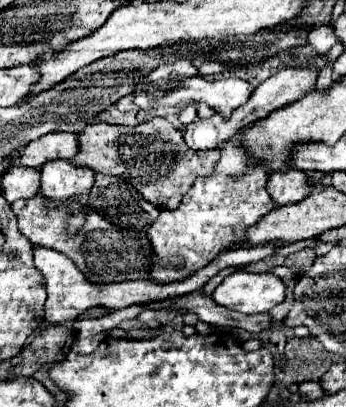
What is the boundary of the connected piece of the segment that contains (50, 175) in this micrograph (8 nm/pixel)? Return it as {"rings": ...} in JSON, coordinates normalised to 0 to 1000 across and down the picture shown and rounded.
{"rings":[[[199,396],[130,400],[118,410],[118,474],[153,494],[205,484],[246,489],[275,450],[275,425],[257,410],[217,410]]]}

